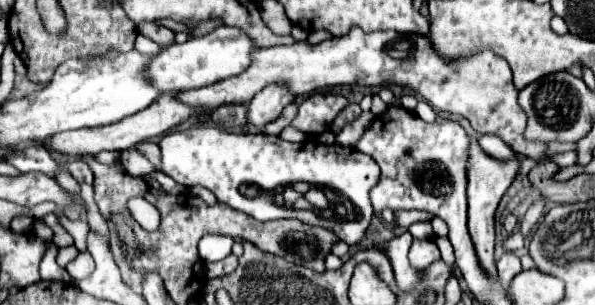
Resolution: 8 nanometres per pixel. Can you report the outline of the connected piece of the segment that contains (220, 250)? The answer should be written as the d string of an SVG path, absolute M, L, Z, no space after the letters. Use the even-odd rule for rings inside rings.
M208 234L198 244L200 258L204 262L224 260L232 252L232 244L234 244L234 240L230 236L214 236L214 234Z

